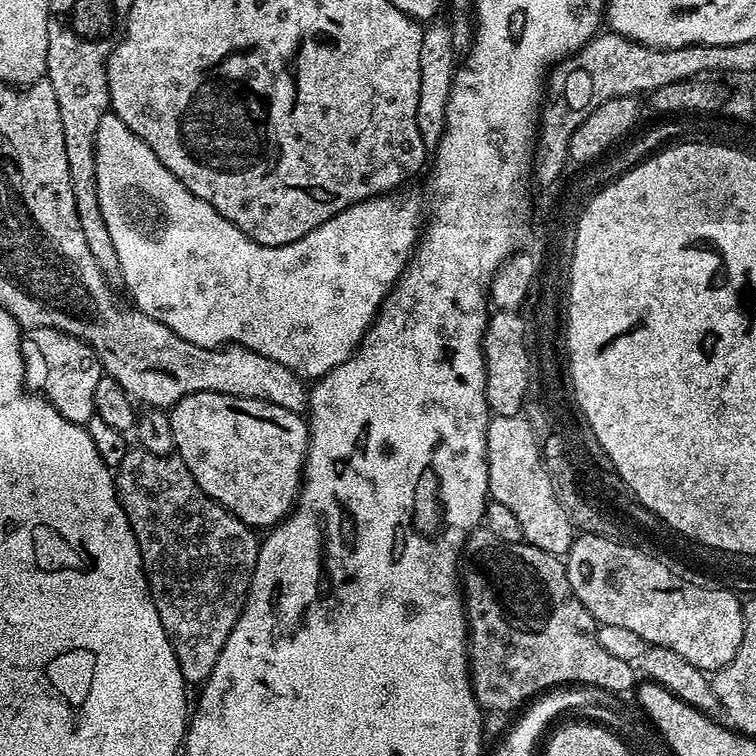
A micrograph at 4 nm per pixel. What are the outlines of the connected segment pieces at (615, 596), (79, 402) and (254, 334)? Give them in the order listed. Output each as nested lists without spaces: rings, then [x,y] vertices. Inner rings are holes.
[[[577,535],[566,557],[570,586],[582,606],[586,606],[586,610],[590,610],[590,614],[600,624],[634,630],[649,646],[657,644],[666,650],[674,650],[674,654],[682,654],[686,662],[704,669],[705,673],[712,674],[716,669],[726,667],[734,654],[738,654],[738,646],[744,633],[741,597],[730,588],[711,588],[708,584],[694,584],[690,580],[683,580],[665,559],[658,560],[655,556],[657,555],[652,552],[629,551],[627,544],[608,540],[604,536]]]
[[[34,328],[30,336],[44,363],[43,395],[56,407],[58,414],[62,414],[62,418],[72,424],[87,425],[88,419],[94,415],[94,386],[98,386],[98,378],[102,375],[96,351],[84,340],[56,328]]]
[[[109,114],[102,118],[98,126],[98,138],[96,139],[96,181],[98,182],[98,202],[102,206],[102,218],[106,218],[106,230],[110,230],[110,239],[114,241],[114,250],[118,250],[118,262],[122,266],[124,275],[123,287],[128,288],[132,295],[131,303],[139,311],[144,312],[150,318],[162,322],[178,338],[186,338],[186,342],[194,342],[203,348],[218,348],[221,346],[239,346],[241,348],[252,348],[258,354],[262,354],[271,360],[282,362],[290,370],[294,370],[299,376],[305,378],[319,378],[334,370],[342,362],[360,347],[360,340],[368,333],[368,327],[376,319],[376,314],[384,302],[385,296],[391,290],[392,285],[404,272],[408,259],[412,257],[413,251],[422,235],[422,216],[420,220],[420,200],[416,196],[396,196],[400,194],[385,194],[374,196],[371,200],[364,200],[361,204],[350,206],[342,210],[334,218],[330,218],[322,226],[315,228],[310,234],[306,234],[300,240],[292,244],[282,246],[266,246],[250,239],[238,226],[234,226],[214,206],[202,202],[142,142],[133,134],[115,114]]]

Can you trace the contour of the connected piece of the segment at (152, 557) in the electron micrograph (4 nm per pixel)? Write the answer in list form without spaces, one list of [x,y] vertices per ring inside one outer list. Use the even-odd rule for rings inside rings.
[[[133,447],[115,469],[114,479],[140,547],[152,601],[174,646],[185,685],[203,685],[248,600],[257,533],[211,500],[186,470],[186,462],[175,454],[159,456]]]

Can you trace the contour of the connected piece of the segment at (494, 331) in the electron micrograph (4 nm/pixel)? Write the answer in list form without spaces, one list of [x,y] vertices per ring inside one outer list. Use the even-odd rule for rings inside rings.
[[[493,311],[488,318],[488,329],[484,331],[484,360],[486,365],[486,398],[488,410],[492,416],[519,416],[523,409],[520,400],[521,392],[525,392],[525,373],[530,367],[528,363],[528,342],[524,332],[524,320],[519,311]]]

